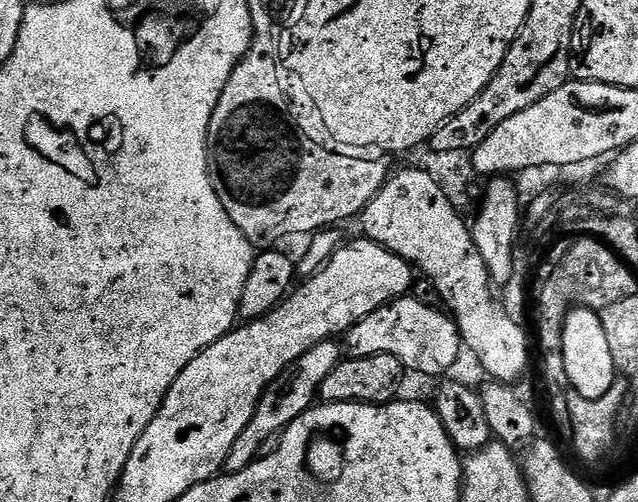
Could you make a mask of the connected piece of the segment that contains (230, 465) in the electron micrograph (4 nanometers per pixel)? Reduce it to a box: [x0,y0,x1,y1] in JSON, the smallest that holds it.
[223,340,341,474]

